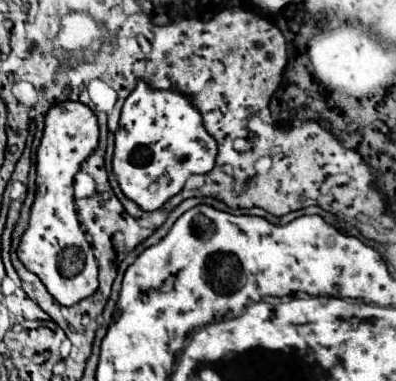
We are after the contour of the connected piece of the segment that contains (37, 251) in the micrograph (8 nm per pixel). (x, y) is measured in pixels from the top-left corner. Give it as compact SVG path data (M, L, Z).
M65 100L49 108L45 132L37 148L37 196L17 256L27 270L39 276L47 292L61 306L73 306L97 290L97 262L79 226L73 198L73 176L81 162L97 148L97 140L97 116L89 106Z

